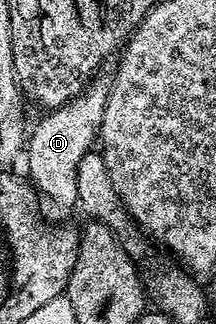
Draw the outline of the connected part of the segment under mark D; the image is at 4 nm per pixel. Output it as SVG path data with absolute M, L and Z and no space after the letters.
M94 79L82 92L76 94L66 105L51 109L46 118L29 134L24 149L24 162L30 168L29 180L39 194L42 193L54 205L71 205L77 202L76 167L80 159L95 148L102 132L104 107L108 103L110 85Z

